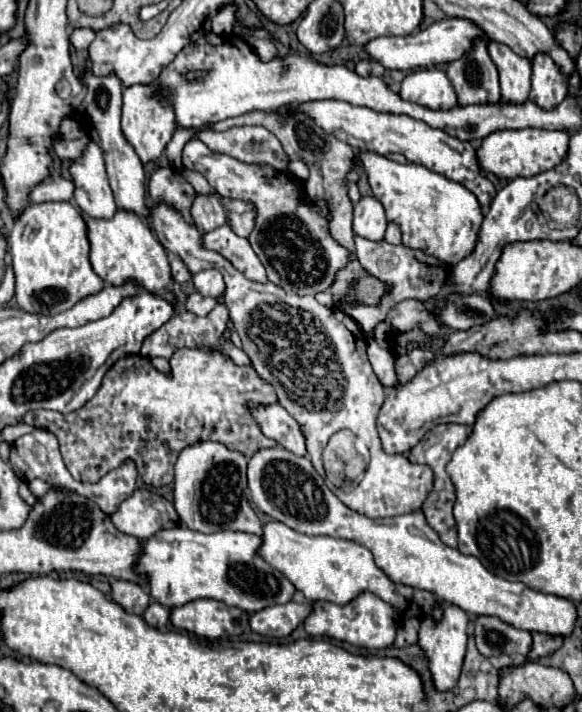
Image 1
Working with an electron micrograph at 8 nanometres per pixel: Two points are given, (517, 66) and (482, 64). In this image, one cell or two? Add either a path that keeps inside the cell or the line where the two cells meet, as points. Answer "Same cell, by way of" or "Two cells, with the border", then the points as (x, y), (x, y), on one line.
Two cells, with the border (488, 40), (487, 48), (488, 53), (490, 54), (490, 59), (492, 59), (494, 65), (496, 65), (496, 69), (498, 69), (499, 73), (501, 100)

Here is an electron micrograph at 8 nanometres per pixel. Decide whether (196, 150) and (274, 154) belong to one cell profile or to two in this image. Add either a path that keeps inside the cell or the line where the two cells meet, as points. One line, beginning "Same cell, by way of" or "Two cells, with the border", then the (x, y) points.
Two cells, with the border (194, 138), (202, 141), (214, 153), (225, 153), (244, 163), (271, 165), (274, 169), (285, 172)

